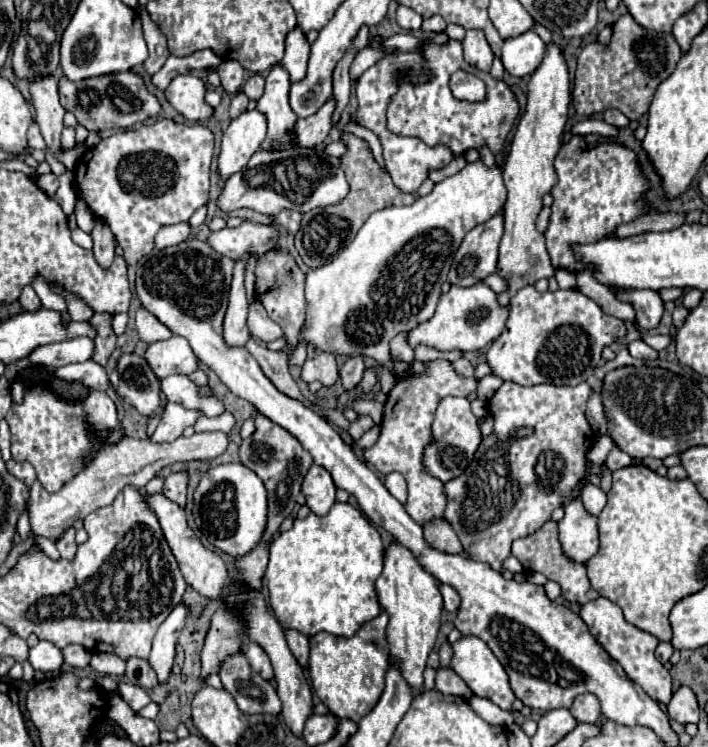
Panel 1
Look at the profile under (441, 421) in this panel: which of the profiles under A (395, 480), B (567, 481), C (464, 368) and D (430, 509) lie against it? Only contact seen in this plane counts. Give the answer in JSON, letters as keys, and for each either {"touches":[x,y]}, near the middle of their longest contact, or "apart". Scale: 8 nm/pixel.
{"A":"apart","B":{"touches":[468,464]},"C":"apart","D":{"touches":[432,435]}}

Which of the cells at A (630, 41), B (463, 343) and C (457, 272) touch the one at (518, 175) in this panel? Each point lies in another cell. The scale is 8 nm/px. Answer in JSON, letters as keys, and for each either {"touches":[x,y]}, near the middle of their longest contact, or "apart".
{"A":{"touches":[571,93]},"B":{"touches":[499,303]},"C":{"touches":[500,241]}}

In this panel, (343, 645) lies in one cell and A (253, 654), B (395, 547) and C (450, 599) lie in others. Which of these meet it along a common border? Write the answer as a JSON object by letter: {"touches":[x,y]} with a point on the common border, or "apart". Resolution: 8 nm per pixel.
{"A":"apart","B":{"touches":[385,632]},"C":"apart"}

